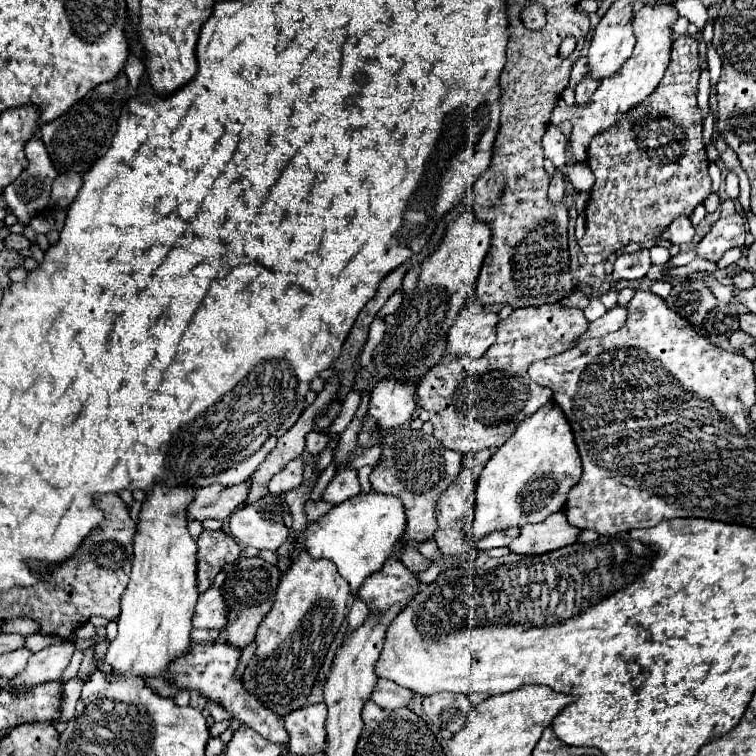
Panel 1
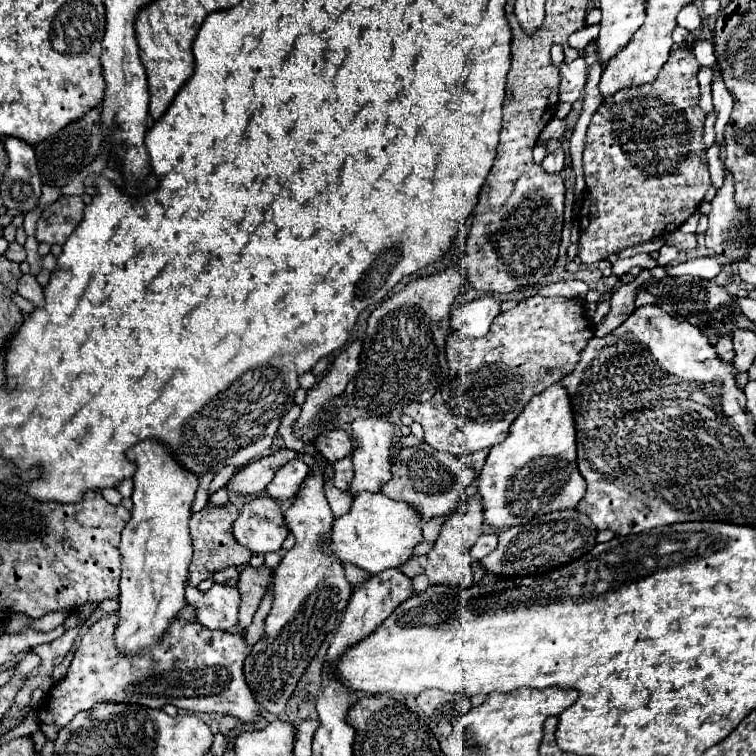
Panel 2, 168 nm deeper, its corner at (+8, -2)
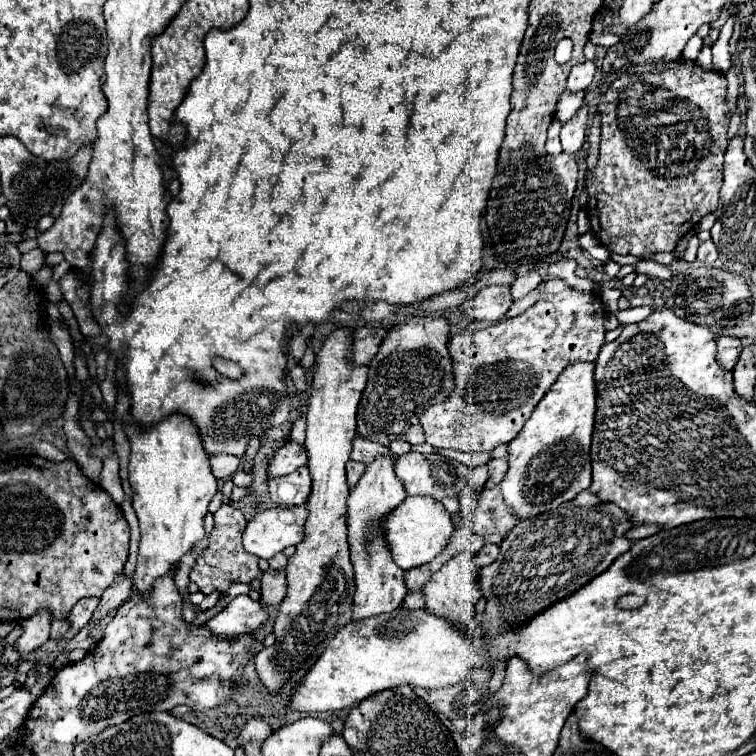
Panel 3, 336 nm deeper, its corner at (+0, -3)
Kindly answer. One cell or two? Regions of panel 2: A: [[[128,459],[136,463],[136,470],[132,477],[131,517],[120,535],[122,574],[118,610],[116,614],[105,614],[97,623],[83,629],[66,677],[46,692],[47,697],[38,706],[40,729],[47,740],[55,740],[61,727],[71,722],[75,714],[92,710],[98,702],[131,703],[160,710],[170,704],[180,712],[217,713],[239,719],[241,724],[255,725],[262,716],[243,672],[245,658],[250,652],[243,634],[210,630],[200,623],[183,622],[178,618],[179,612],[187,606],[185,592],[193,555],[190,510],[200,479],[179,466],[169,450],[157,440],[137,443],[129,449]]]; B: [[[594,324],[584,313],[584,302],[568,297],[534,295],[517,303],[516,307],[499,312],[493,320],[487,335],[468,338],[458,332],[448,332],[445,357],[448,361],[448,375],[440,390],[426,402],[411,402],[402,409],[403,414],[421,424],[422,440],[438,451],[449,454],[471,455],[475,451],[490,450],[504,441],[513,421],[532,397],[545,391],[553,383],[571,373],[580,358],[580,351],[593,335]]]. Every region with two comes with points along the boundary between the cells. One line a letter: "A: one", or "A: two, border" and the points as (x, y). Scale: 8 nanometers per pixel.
A: two, border (116, 613), (114, 647), (124, 656), (138, 654), (158, 643), (168, 626), (178, 618)
B: one

